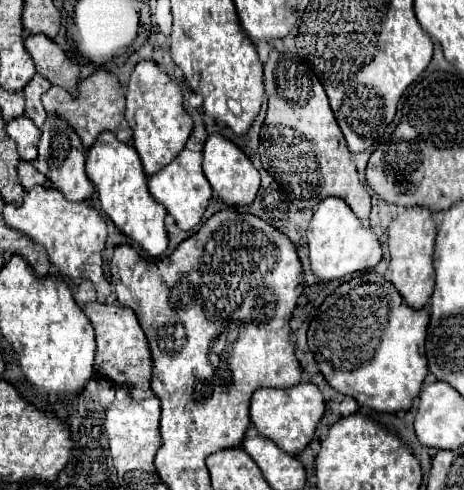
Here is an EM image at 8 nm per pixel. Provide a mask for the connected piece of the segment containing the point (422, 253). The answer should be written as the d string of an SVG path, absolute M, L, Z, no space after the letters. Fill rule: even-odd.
M408 207L394 217L388 227L388 249L390 249L390 281L400 291L404 301L420 309L428 305L430 295L434 291L434 239L436 239L436 223L432 211L424 207Z

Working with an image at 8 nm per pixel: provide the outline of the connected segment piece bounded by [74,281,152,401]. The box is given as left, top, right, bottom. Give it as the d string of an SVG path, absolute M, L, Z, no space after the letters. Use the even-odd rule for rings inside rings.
M82 281L78 291L74 293L76 303L86 313L86 317L92 321L96 331L96 359L94 359L94 371L114 385L128 385L130 395L136 401L142 401L152 395L150 379L152 379L152 355L146 341L146 335L134 315L132 309L122 305L104 305L96 299L96 289L90 281Z

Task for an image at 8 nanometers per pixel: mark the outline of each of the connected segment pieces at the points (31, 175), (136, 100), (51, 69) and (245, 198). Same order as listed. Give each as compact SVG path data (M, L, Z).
M20 161L18 163L18 175L20 175L20 183L24 185L26 191L30 191L34 185L46 185L46 177L40 175L32 163Z
M140 61L130 75L126 89L126 121L134 129L134 147L146 175L154 175L166 167L184 149L194 127L192 117L184 109L180 87L154 61Z
M28 35L24 45L40 75L44 75L52 85L68 89L72 95L78 93L78 65L72 63L52 39L46 35Z
M210 135L204 143L204 175L212 185L212 191L228 205L250 205L260 189L260 173L252 161L224 135Z

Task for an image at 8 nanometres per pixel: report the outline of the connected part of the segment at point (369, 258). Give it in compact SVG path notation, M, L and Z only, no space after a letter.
M326 197L308 225L308 247L314 275L322 279L340 279L352 273L364 273L382 261L382 245L368 219L358 219L340 197Z

